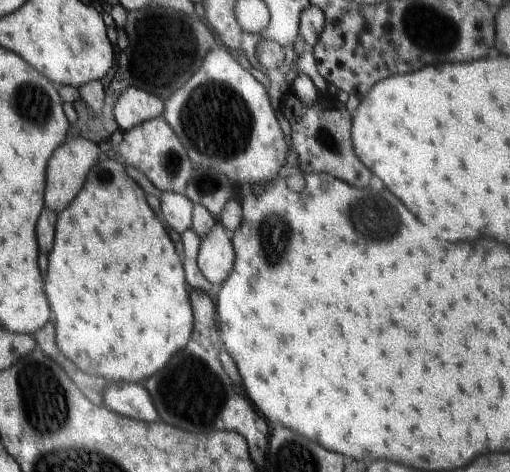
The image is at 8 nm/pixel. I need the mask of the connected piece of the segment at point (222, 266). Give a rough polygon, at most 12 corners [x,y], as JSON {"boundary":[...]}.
{"boundary":[[217,221],[197,264],[219,288],[233,268],[231,237]]}

